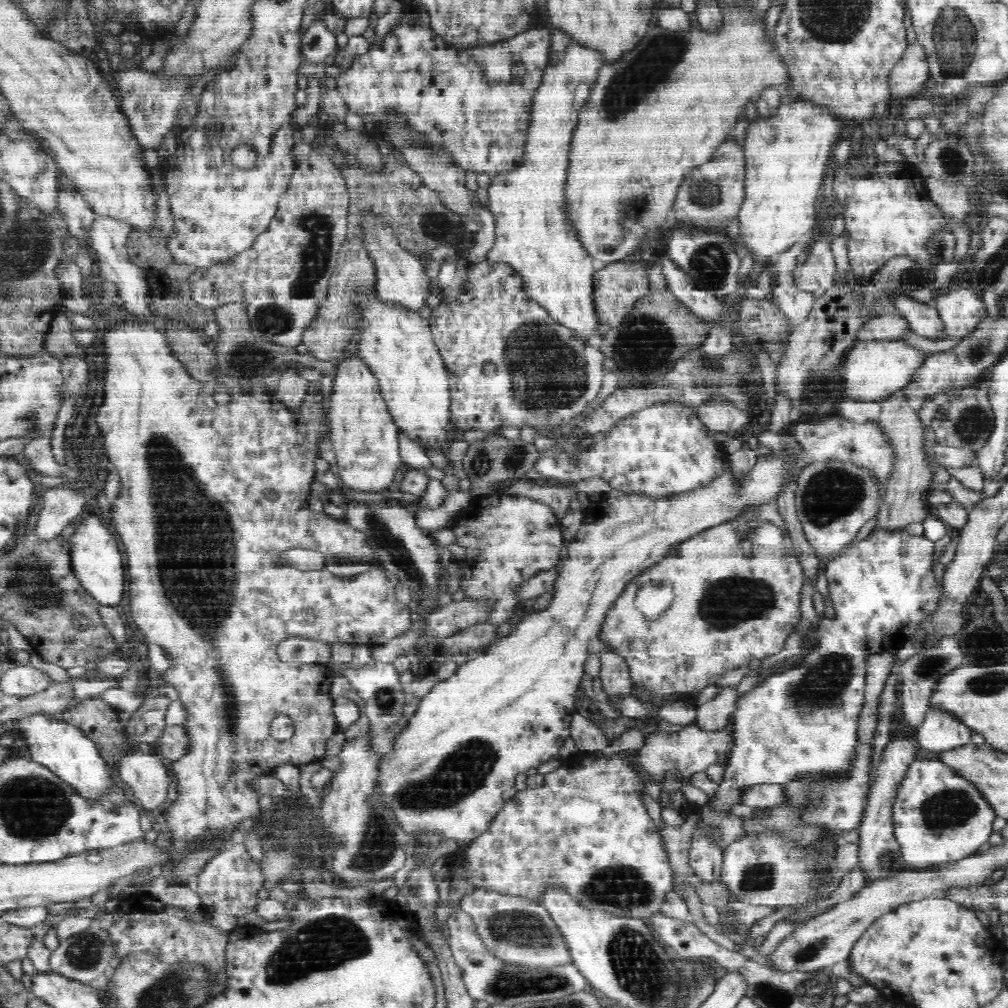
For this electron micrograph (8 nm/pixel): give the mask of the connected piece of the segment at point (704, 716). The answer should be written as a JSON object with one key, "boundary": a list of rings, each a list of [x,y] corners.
{"boundary":[[[726,687],[711,701],[698,706],[694,723],[699,730],[706,732],[725,729],[736,709],[736,688]]]}

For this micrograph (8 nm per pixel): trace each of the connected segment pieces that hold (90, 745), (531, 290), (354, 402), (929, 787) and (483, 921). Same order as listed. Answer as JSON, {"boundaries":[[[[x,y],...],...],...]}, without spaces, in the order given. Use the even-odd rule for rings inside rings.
{"boundaries":[[[[30,712],[30,714],[22,714],[18,718],[12,720],[14,727],[10,727],[15,734],[22,736],[22,740],[26,742],[26,748],[30,752],[30,758],[35,762],[38,762],[54,771],[55,774],[58,774],[62,781],[70,783],[72,786],[75,786],[78,790],[78,793],[82,797],[90,797],[90,799],[96,799],[103,794],[106,784],[110,784],[110,768],[103,761],[103,758],[99,755],[97,750],[97,745],[86,735],[86,732],[82,729],[73,726],[59,714],[51,714],[50,712]]],[[[553,32],[550,64],[534,97],[524,164],[512,173],[495,176],[486,188],[488,206],[495,218],[495,243],[487,258],[510,264],[522,276],[528,297],[572,336],[588,342],[602,324],[594,301],[595,271],[593,260],[564,221],[562,190],[570,136],[578,110],[596,82],[602,58],[594,50],[578,48],[580,45],[572,44],[566,33]]],[[[358,356],[346,359],[335,376],[332,406],[326,422],[328,422],[328,436],[333,442],[333,450],[336,456],[333,469],[342,482],[343,488],[350,490],[350,492],[384,492],[392,487],[395,481],[394,474],[405,468],[405,463],[402,462],[400,453],[398,453],[399,427],[394,422],[381,396],[377,380],[366,368],[366,365],[358,359]]],[[[917,760],[898,782],[892,828],[909,869],[929,869],[963,860],[986,848],[997,816],[978,786],[942,760]]],[[[472,888],[460,901],[474,923],[482,946],[492,957],[508,966],[524,970],[548,970],[573,964],[565,935],[550,918],[548,910],[524,896],[502,896],[493,888]]]]}

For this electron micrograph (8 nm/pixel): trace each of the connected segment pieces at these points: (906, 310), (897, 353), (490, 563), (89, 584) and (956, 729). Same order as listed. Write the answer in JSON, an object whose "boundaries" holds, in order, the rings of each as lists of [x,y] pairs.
{"boundaries":[[[[900,294],[893,296],[895,296],[898,314],[908,319],[908,323],[910,323],[910,327],[916,336],[932,342],[940,342],[949,338],[946,335],[946,322],[940,317],[938,308],[928,306],[926,303],[920,304],[919,301],[904,298]]],[[[905,339],[858,341],[845,356],[838,378],[846,382],[848,399],[880,401],[912,384],[917,370],[928,356],[928,352]]],[[[498,491],[488,495],[473,496],[468,506],[456,512],[455,525],[452,530],[457,537],[457,544],[466,548],[465,560],[459,561],[461,568],[460,586],[465,598],[495,598],[489,623],[502,625],[512,616],[518,601],[514,597],[514,586],[520,586],[539,570],[555,566],[563,557],[563,531],[560,520],[556,517],[550,504],[532,500],[528,496],[504,495]]],[[[90,514],[76,528],[70,536],[71,561],[73,573],[77,575],[82,586],[102,605],[116,606],[124,598],[124,564],[122,554],[118,548],[118,540],[112,534],[103,516]]],[[[928,710],[915,738],[918,748],[942,754],[971,744],[972,733],[946,711]]]]}

